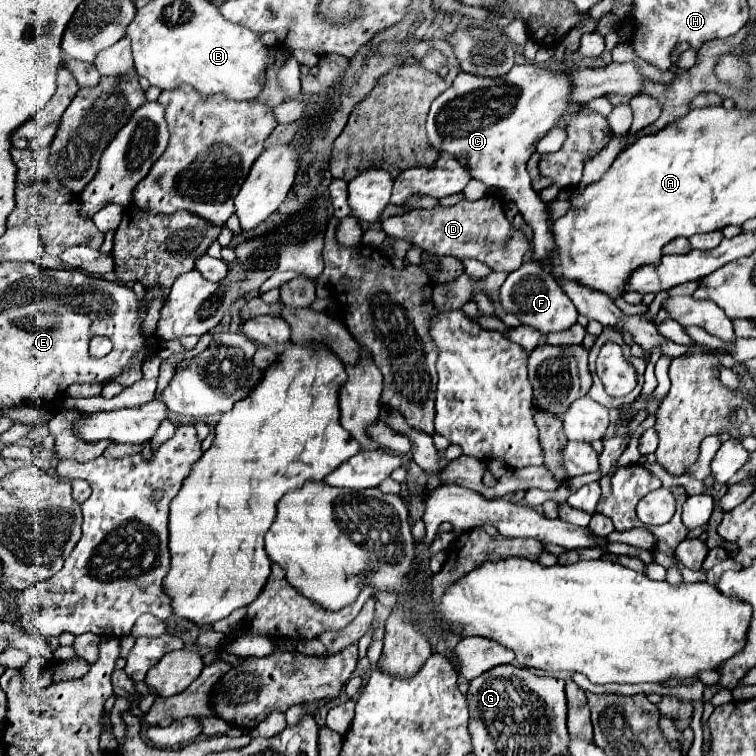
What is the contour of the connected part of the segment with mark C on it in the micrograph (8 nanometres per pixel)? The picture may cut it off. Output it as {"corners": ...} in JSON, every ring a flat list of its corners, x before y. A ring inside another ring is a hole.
{"corners":[[525,64,525,66,513,66,509,74,501,78,481,78,467,72,459,72,455,82,431,104,429,116,427,116,427,138,433,148,439,152,453,154,463,162,463,166,469,170,471,178,481,180,485,186,499,190,505,200,517,204,519,212,523,214,523,220,533,228,533,244,535,244,535,258,547,258,555,246,553,246,553,234,549,230,551,218,547,212,547,204,541,202,539,194,531,188,531,178,525,170,525,162,535,152,537,140,549,132,559,120,567,114,569,108,569,94,571,94,571,78,565,72,551,72,541,68,539,64],[509,118,509,124,499,124,501,120]]}

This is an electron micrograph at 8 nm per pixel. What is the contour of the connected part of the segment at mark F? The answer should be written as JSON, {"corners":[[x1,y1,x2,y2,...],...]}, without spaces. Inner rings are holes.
{"corners":[[531,260,523,264,519,270,511,272,501,286,501,306,507,312,513,312,517,318,521,318,523,324,541,330,543,334,551,332,563,332,571,328,577,322,577,310,571,306,571,300,567,294,563,294,563,288,557,286,555,278,549,274,549,270,543,268,543,264]]}

